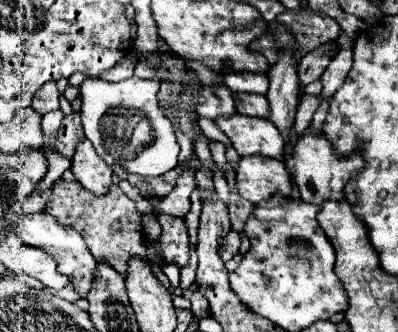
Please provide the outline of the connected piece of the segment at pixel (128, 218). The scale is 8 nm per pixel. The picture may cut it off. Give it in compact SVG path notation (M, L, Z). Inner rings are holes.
M59 180L47 204L47 212L55 216L57 222L73 226L83 236L91 254L97 258L103 256L103 260L111 264L115 270L121 270L121 274L125 274L127 260L131 256L135 254L147 256L145 248L141 246L141 240L143 240L141 214L137 212L135 204L123 194L123 190L117 184L113 184L105 196L97 196L89 192L87 188L83 188L79 182Z

